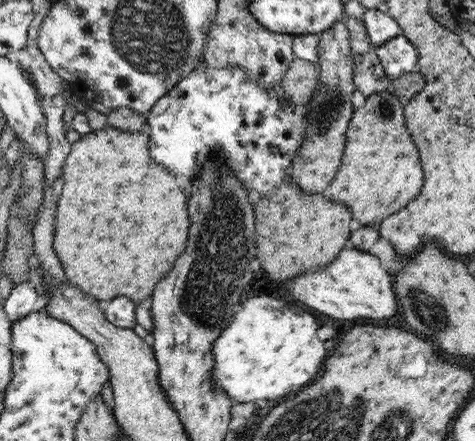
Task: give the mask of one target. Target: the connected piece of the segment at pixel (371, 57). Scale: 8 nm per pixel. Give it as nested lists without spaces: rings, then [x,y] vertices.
[[[373,49],[361,54],[360,63],[356,67],[354,82],[357,89],[366,98],[375,93],[391,90],[392,88],[392,81],[386,75],[380,58]]]

